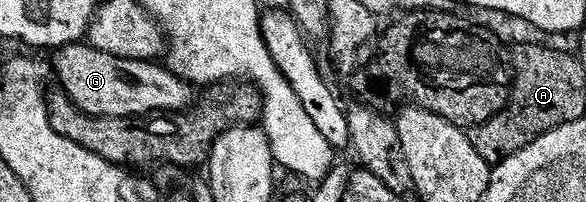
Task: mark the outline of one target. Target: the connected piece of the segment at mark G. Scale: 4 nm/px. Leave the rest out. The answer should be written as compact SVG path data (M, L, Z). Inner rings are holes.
M88 43L64 45L52 56L51 69L61 84L60 92L66 93L81 113L92 117L168 115L183 113L195 104L194 86L157 61L119 59L119 55L107 55Z

